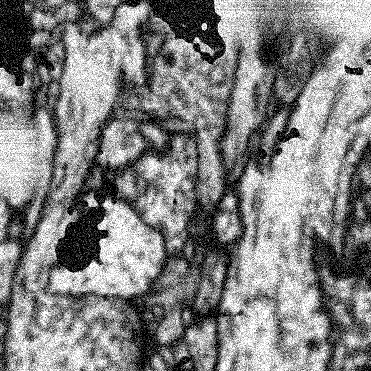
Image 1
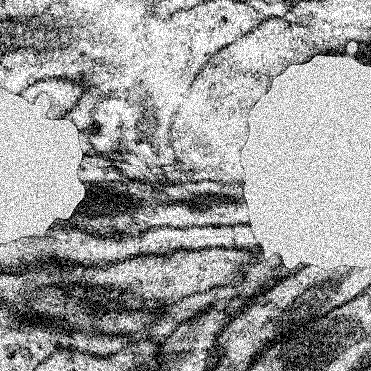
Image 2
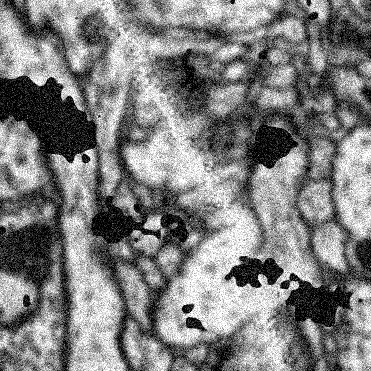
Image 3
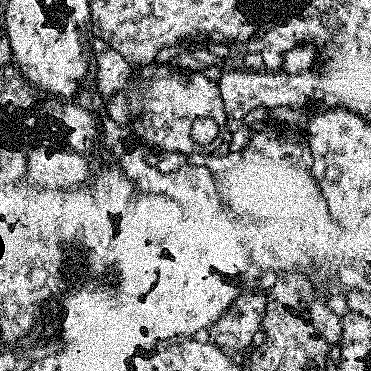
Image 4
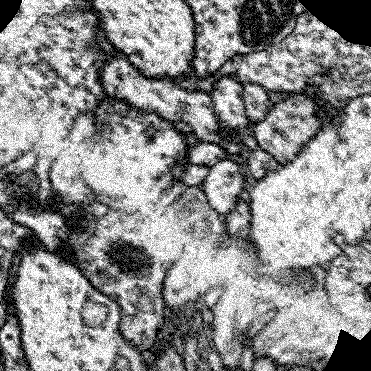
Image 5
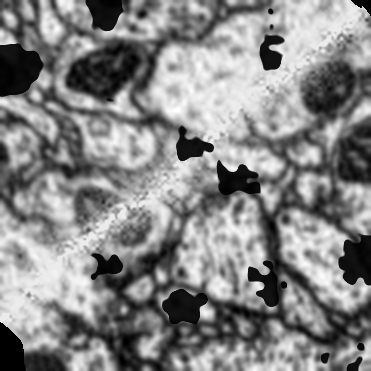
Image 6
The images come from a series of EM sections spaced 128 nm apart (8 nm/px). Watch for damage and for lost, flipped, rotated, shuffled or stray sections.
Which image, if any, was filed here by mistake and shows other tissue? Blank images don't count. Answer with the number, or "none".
2

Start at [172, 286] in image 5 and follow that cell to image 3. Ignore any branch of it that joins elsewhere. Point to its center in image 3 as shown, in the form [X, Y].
[314, 198]

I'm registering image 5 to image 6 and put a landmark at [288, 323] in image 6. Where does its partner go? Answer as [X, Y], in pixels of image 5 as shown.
[91, 70]

